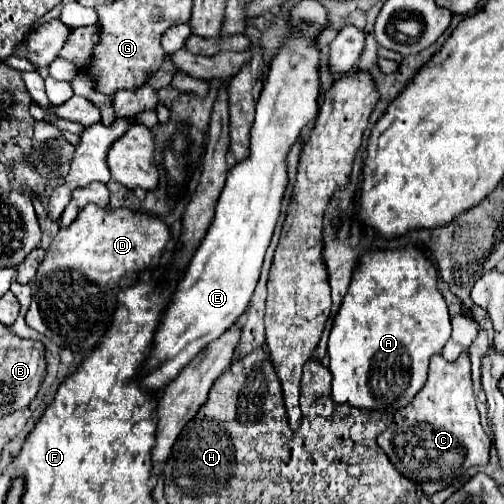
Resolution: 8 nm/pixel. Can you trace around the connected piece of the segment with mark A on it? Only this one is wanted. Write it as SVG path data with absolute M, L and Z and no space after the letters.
M407 246L403 250L385 250L385 252L369 252L369 254L365 254L361 258L355 274L353 274L353 280L351 280L349 292L347 292L343 304L341 304L341 310L337 312L337 316L333 320L333 328L331 328L329 342L327 342L329 372L333 376L333 380L331 380L331 398L333 398L333 402L349 404L349 406L355 406L355 408L361 408L361 410L397 412L399 408L405 408L413 400L413 396L425 386L429 360L431 360L431 356L441 352L441 348L445 346L449 336L451 336L451 320L449 320L449 314L447 314L447 304L445 304L441 292L437 290L437 270L435 270L433 262L421 250L417 250L413 246Z

